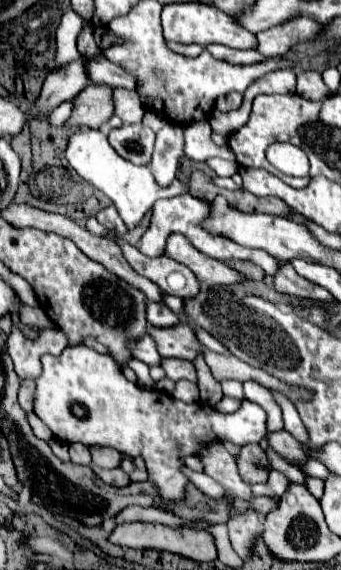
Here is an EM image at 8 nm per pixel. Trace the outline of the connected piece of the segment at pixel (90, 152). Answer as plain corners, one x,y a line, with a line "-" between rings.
80,128
78,132
70,134
68,146
66,146
66,160
86,182
90,182
92,186
102,190
114,202
114,206
118,208
118,214
122,216
122,220
126,222
128,228
136,228
156,200
172,198
176,194
188,192
190,180
186,180
186,182
174,180
166,188
158,186
158,182
154,180
148,166
134,166
128,160
124,160
122,156
118,156
114,152
114,148
108,144
108,138
100,130

